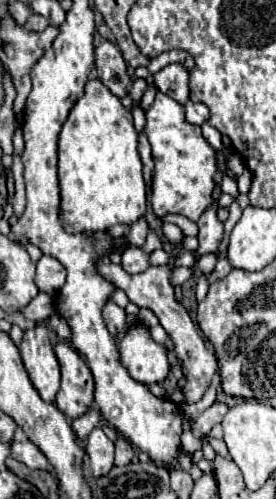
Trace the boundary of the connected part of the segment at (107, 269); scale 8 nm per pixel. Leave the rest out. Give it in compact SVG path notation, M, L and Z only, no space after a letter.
M103 259L101 265L99 265L99 273L103 277L107 277L109 281L113 281L117 289L123 289L131 303L135 303L137 307L147 307L147 309L151 309L159 317L163 329L169 333L169 337L175 343L177 357L183 359L185 369L187 369L187 375L185 375L187 383L185 383L185 389L183 389L185 397L187 397L187 403L199 401L203 397L203 393L207 391L207 387L211 385L211 379L213 379L213 375L217 371L217 359L215 359L215 353L207 349L201 333L197 331L195 323L191 321L191 317L187 313L187 309L175 299L175 291L173 291L173 285L171 285L173 267L171 265L149 267L147 271L143 271L139 275L129 275L119 265L113 265L111 261Z

